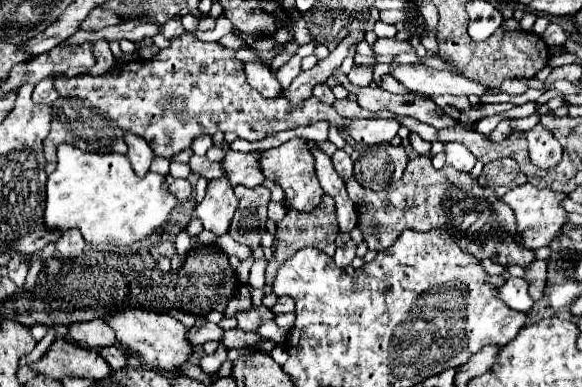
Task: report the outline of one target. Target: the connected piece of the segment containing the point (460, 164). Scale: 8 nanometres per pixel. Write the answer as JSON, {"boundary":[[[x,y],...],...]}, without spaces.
{"boundary":[[[448,142],[446,144],[446,164],[454,166],[460,172],[470,172],[476,164],[476,156],[464,144]]]}

